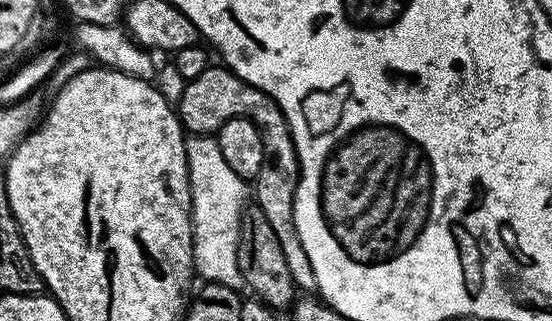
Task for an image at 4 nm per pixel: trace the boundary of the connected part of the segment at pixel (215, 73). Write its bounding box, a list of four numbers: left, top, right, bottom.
[178,67,315,290]

